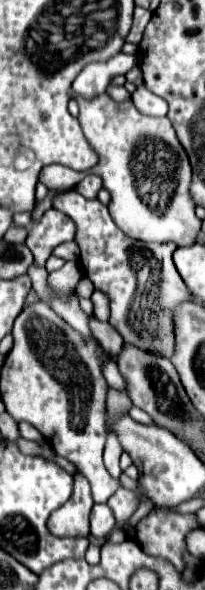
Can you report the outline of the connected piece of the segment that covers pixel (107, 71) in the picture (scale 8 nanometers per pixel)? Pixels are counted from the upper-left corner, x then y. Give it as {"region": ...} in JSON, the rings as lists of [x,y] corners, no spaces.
{"region":[[[118,54],[108,62],[92,62],[76,76],[72,90],[76,96],[96,98],[106,92],[112,76],[126,74],[134,64],[136,64],[136,58],[132,54]]]}

